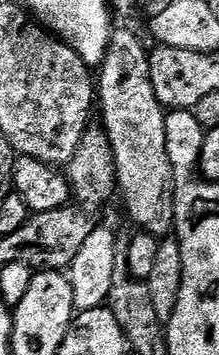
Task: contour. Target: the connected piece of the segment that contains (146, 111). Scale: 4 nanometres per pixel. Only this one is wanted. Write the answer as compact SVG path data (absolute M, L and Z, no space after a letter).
M111 35L110 48L104 54L103 64L98 71L98 109L104 112L102 128L114 155L116 184L119 196L121 198L124 196L124 209L128 212L129 219L140 228L137 230L160 239L173 232L173 190L170 188L172 171L165 151L166 110L154 95L154 89L148 78L148 63L145 54L139 53L138 42L137 35Z

